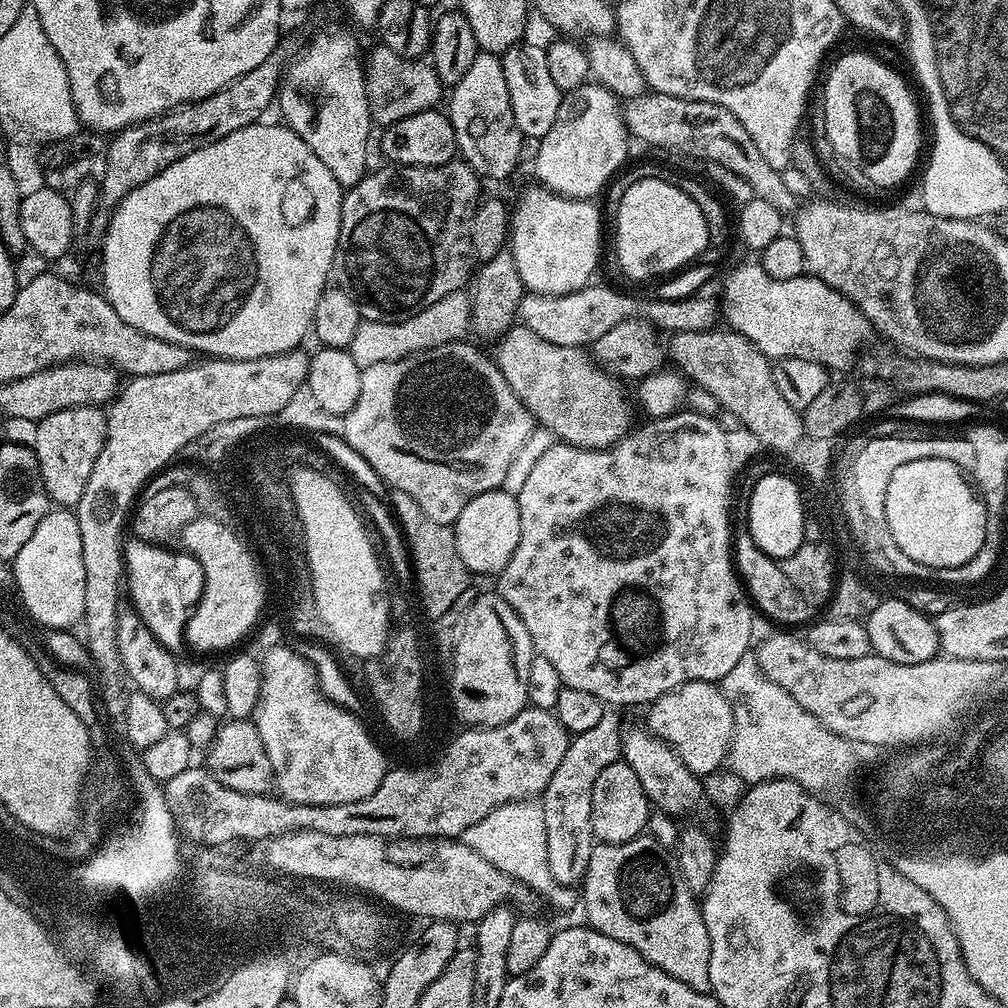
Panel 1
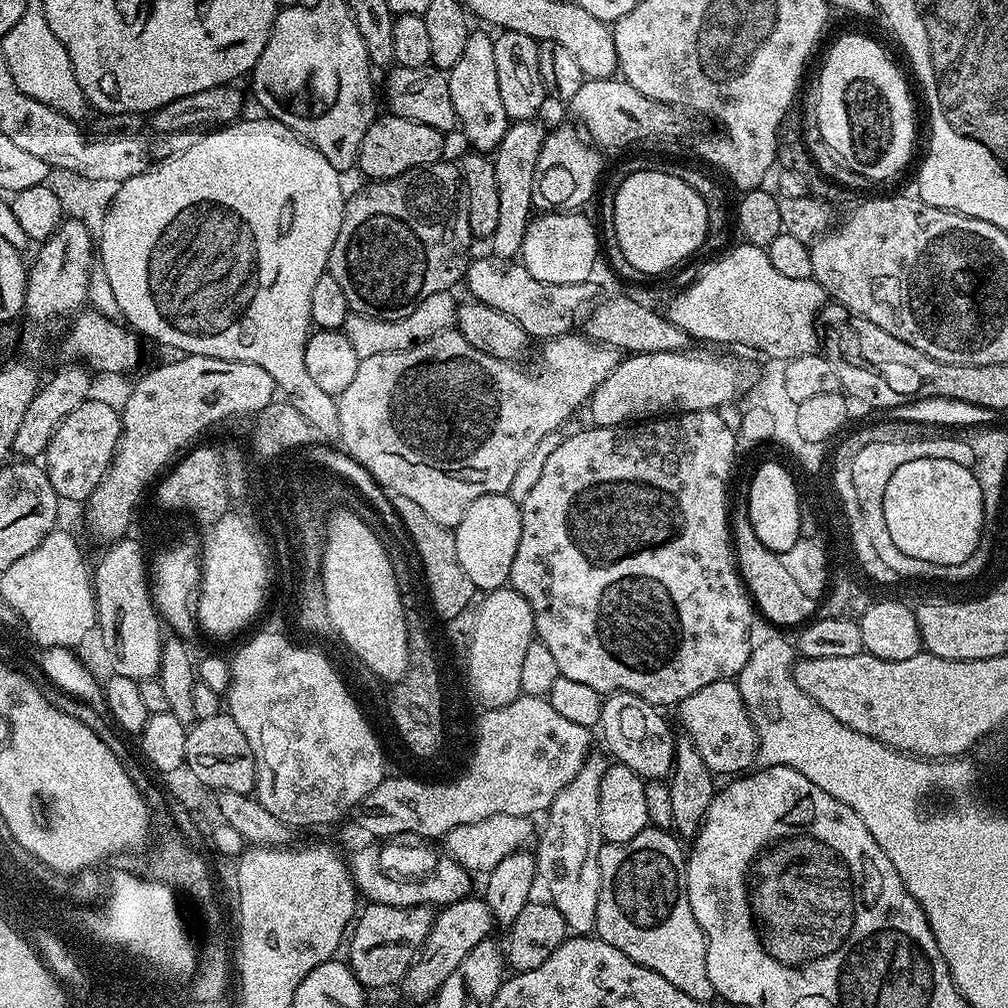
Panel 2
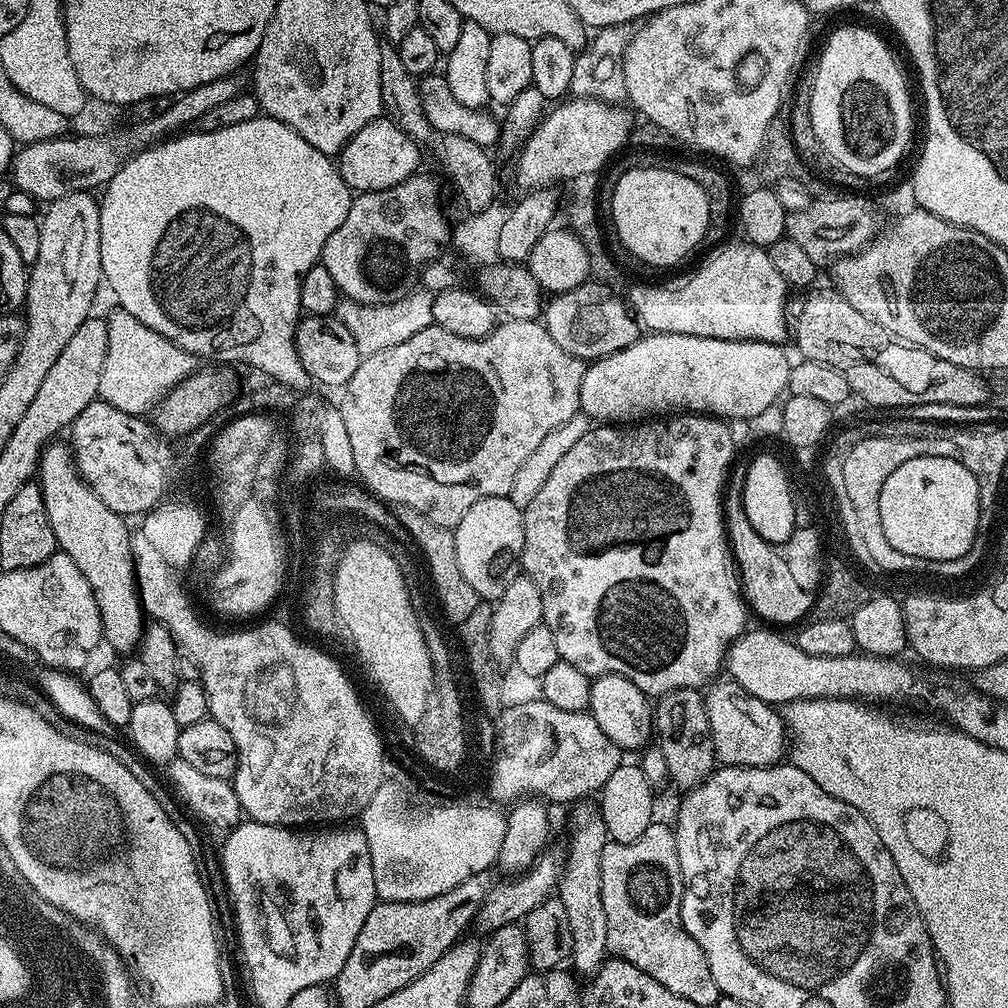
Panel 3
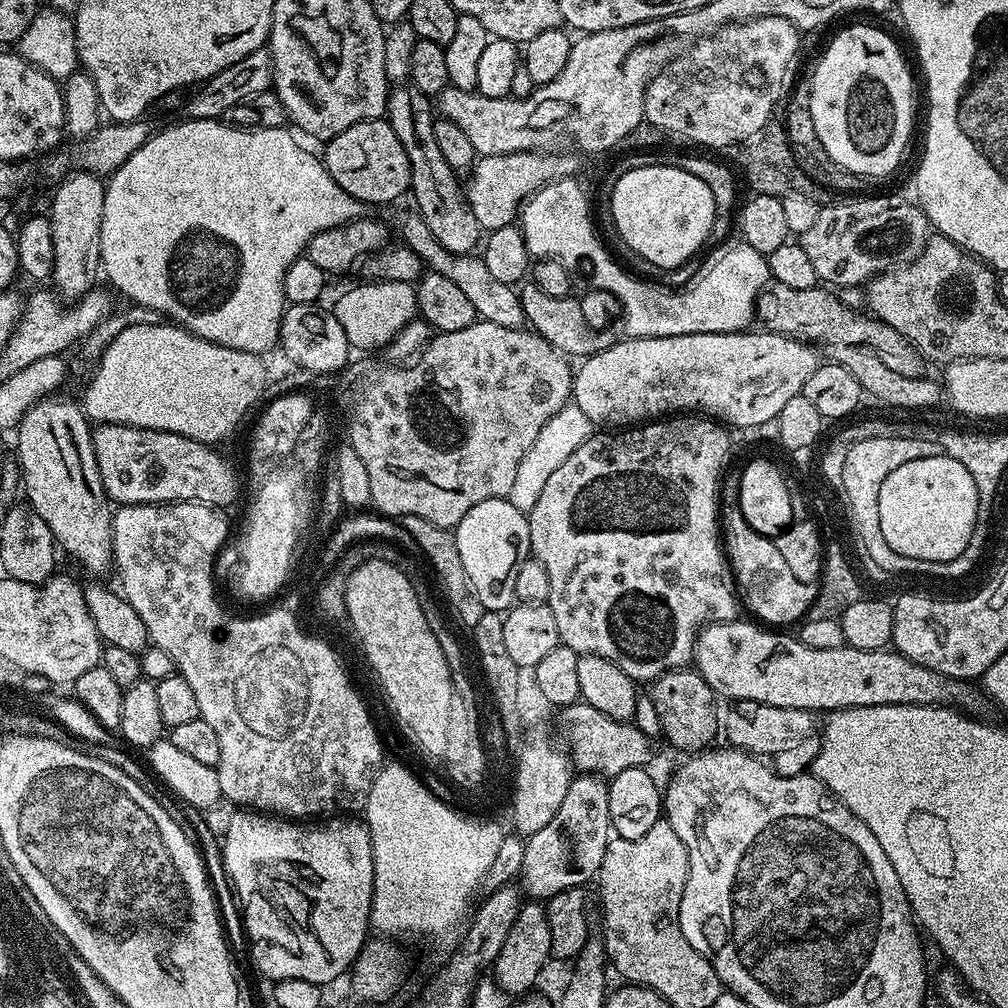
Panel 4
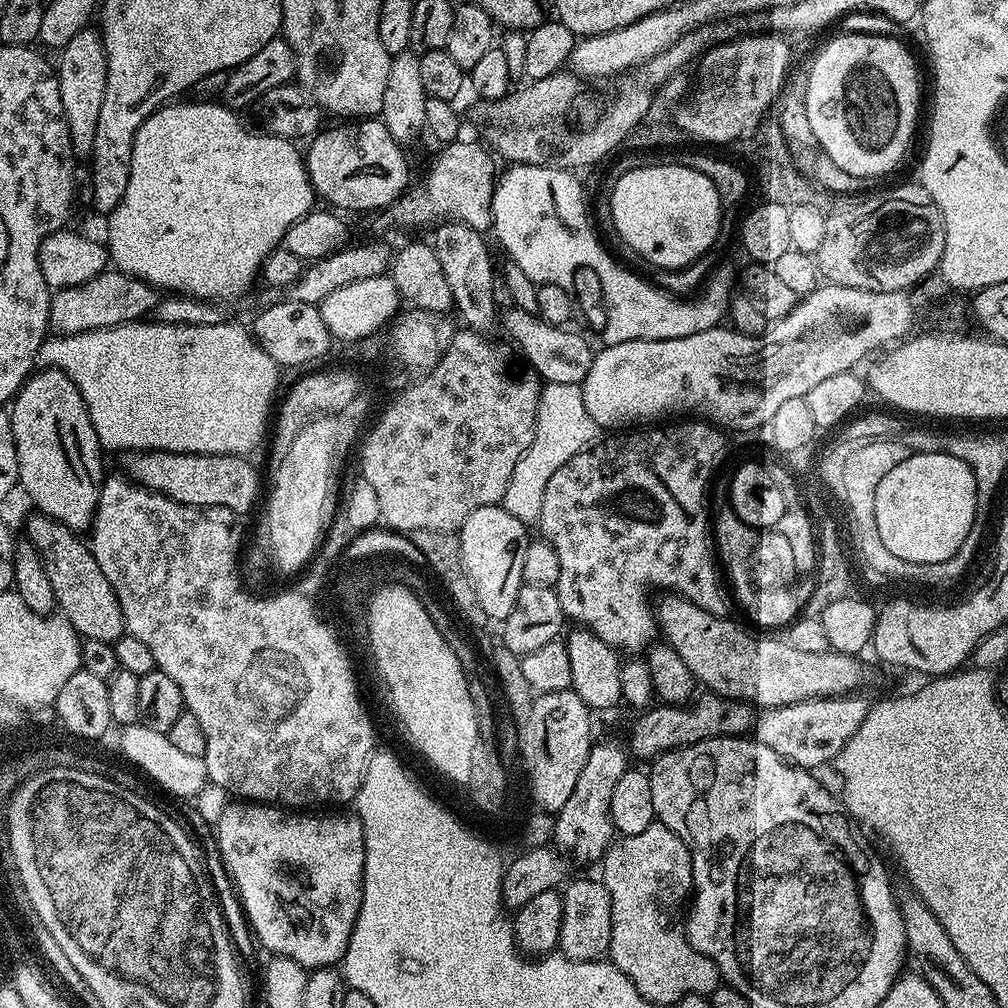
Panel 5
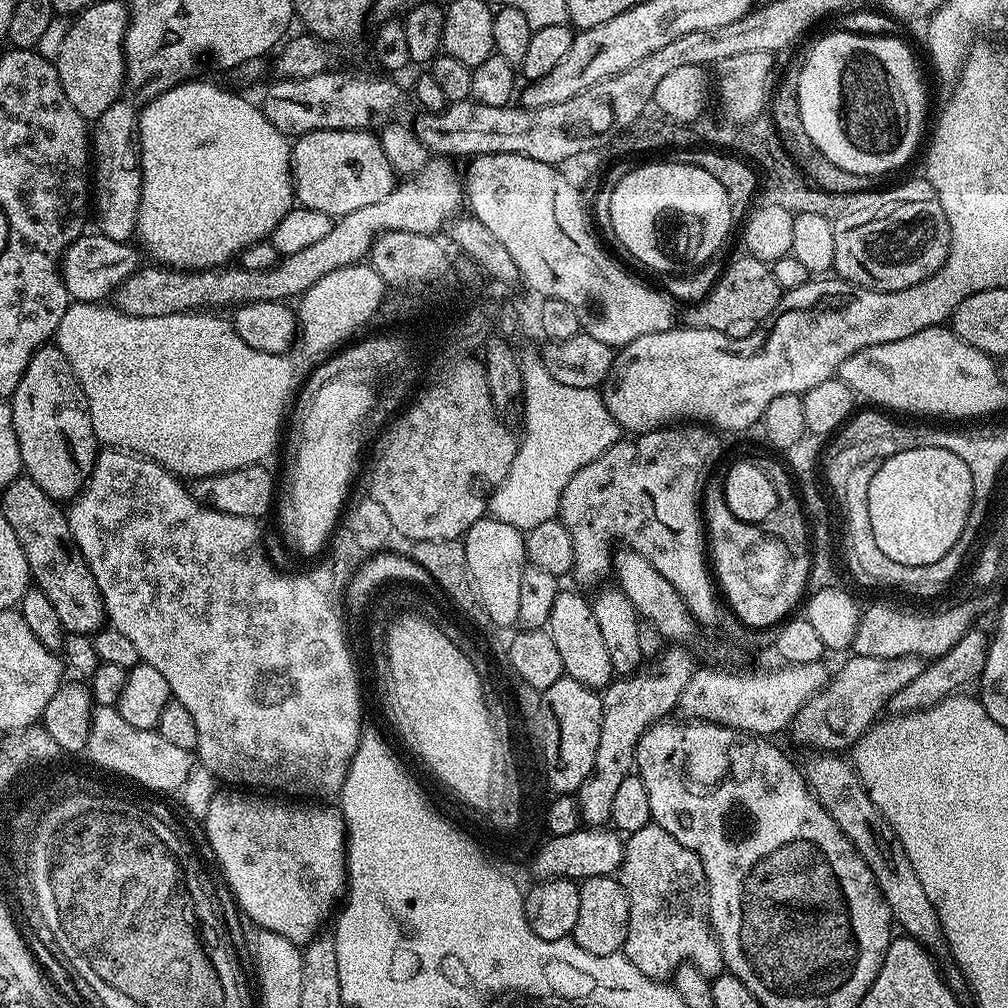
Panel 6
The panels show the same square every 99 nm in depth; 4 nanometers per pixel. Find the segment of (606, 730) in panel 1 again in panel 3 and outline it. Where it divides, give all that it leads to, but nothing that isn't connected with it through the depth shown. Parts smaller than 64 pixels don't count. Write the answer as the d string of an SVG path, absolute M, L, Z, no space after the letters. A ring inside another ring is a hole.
M592 802L581 803L577 807L581 808L572 816L572 833L568 836L564 872L560 875L558 885L558 898L562 906L566 906L566 918L570 921L570 938L574 938L570 964L573 964L571 967L584 978L595 976L609 955L606 942L606 909L602 907L600 859L610 837L599 807L595 803L588 803Z

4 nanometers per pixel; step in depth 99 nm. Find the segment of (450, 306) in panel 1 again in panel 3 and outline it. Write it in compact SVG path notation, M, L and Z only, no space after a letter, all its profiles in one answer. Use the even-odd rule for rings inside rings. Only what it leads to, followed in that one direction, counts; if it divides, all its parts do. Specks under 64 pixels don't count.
M427 290L409 291L407 296L393 304L359 304L347 298L341 299L335 310L335 317L343 320L346 330L354 337L354 346L358 346L361 357L378 354L378 350L387 350L390 346L399 346L406 338L414 338L418 330L433 327L432 297Z

